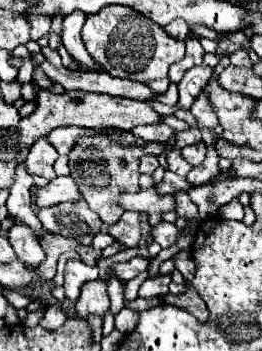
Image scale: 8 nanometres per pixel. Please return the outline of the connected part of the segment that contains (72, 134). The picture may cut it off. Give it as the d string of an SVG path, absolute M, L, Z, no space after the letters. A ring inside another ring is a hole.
M77 126L57 128L57 130L53 130L47 138L49 138L49 142L57 148L57 152L59 152L61 156L67 156L79 136L93 136L93 130L89 130L89 128L77 128Z

